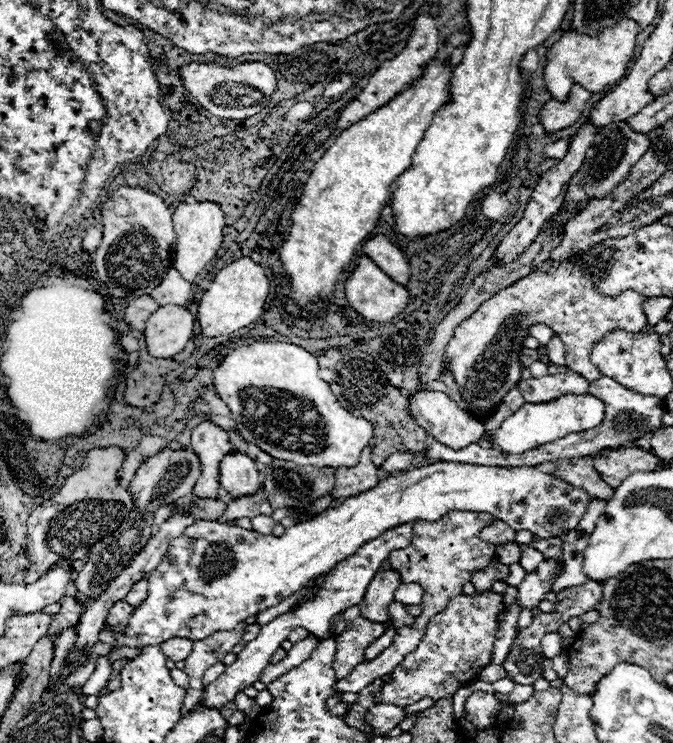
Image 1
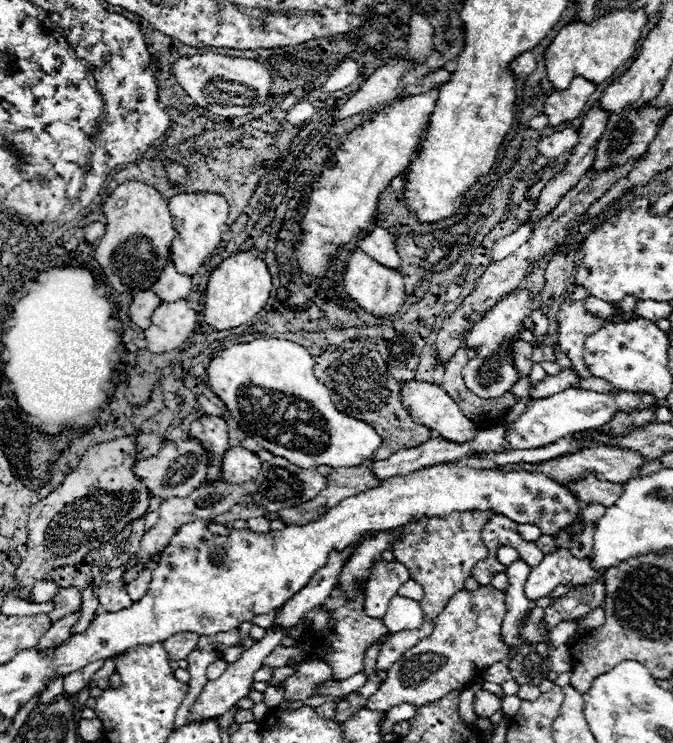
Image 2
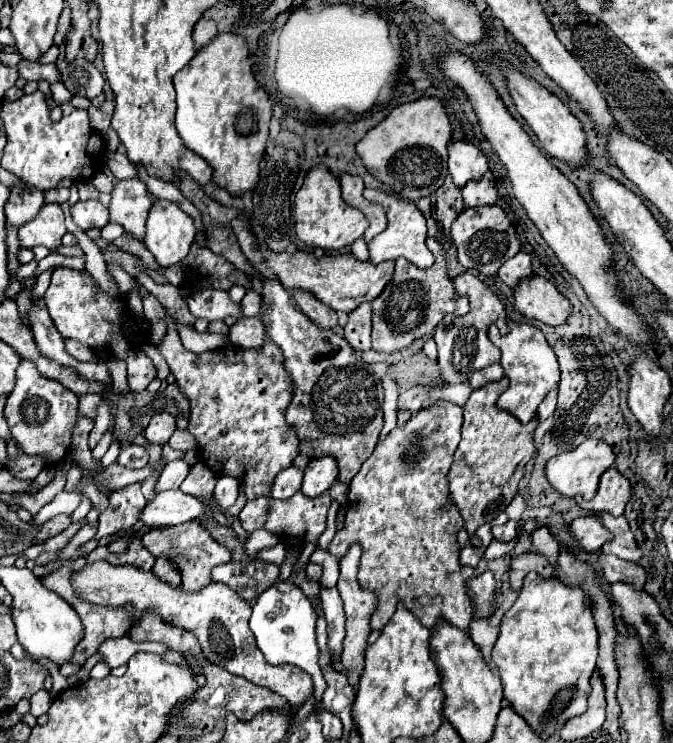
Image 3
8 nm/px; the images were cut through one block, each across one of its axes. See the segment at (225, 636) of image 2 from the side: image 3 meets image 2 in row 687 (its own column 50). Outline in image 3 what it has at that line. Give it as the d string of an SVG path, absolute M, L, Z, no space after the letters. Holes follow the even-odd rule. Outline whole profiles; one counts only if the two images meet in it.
M50 188L50 190L44 192L44 202L48 202L48 204L62 204L62 202L68 200L68 196L70 196L68 188Z

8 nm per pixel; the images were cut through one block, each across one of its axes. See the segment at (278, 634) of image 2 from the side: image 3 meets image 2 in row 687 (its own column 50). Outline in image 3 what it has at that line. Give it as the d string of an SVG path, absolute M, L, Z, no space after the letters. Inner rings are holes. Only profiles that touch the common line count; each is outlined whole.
M44 204L36 220L24 224L18 232L18 240L22 248L46 246L48 250L56 250L62 244L62 236L66 234L64 214L58 204Z

